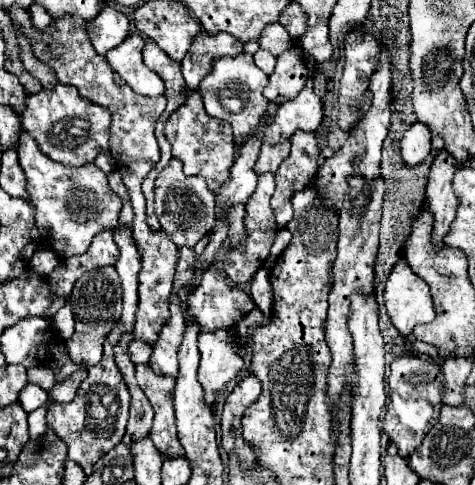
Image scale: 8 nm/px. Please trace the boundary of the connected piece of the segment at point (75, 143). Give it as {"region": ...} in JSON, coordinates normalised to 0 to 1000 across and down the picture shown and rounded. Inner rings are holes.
{"region":[[[122,173],[114,186],[84,186],[76,194],[59,194],[55,223],[46,235],[46,264],[63,272],[84,309],[135,338],[135,342],[177,342],[185,334],[198,334],[198,326],[211,313],[227,313],[227,293],[232,293],[232,231],[223,223],[211,223],[160,190],[160,181]],[[118,252],[139,252],[139,285],[126,289],[122,280],[109,276],[109,260]]]}

